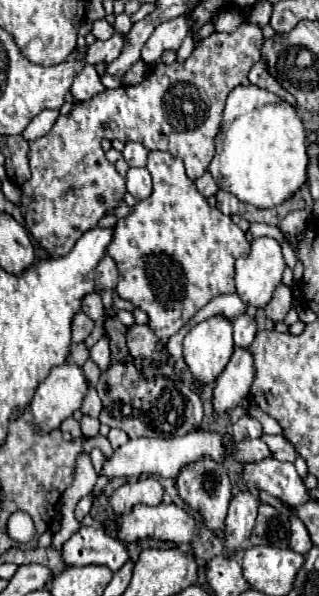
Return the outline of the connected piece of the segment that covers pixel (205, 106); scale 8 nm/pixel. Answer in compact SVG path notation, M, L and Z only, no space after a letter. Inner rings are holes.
M242 23L234 33L214 33L210 37L202 39L184 63L172 63L172 65L158 63L156 67L152 67L152 71L148 73L148 77L142 83L102 91L102 93L94 95L90 101L78 103L72 113L60 115L56 119L50 133L46 133L44 137L40 137L36 141L30 141L28 143L30 145L30 153L28 153L30 179L20 185L20 191L22 191L20 211L22 211L22 217L28 225L28 231L34 237L34 241L50 257L66 255L74 247L74 241L84 231L94 229L98 225L98 221L102 219L102 215L106 215L108 209L112 211L114 207L118 207L124 201L126 185L122 183L122 177L118 175L114 165L110 161L106 161L106 155L100 147L100 141L104 137L108 137L110 141L118 139L122 143L142 141L142 145L150 151L152 149L168 151L174 157L184 161L186 173L192 181L196 177L200 177L208 169L208 165L214 157L214 151L216 151L214 137L220 129L226 97L236 85L246 83L248 71L262 57L262 43L264 43L262 31L250 23ZM66 197L74 197L72 199L74 203L60 203Z

